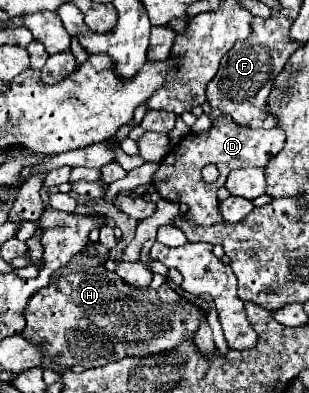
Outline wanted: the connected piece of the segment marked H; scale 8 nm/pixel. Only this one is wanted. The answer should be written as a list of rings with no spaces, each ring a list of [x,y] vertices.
[[[95,266],[83,272],[63,276],[59,282],[39,290],[27,304],[27,326],[21,332],[21,336],[37,344],[61,368],[71,368],[75,364],[81,364],[85,368],[97,368],[121,360],[125,356],[159,354],[175,348],[181,340],[195,338],[203,314],[205,310],[199,310],[195,304],[181,298],[175,290],[171,290],[165,284],[161,286],[161,292],[151,288],[133,288],[125,284],[115,272],[109,272],[105,266]]]

